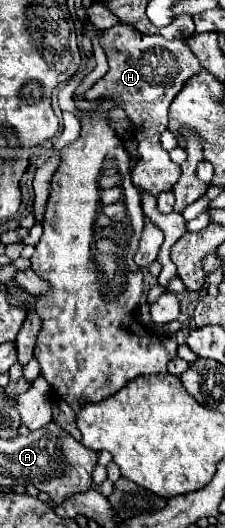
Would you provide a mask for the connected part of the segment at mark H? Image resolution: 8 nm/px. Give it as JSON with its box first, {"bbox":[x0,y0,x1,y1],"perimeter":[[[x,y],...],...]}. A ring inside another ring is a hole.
{"bbox":[85,23,201,195],"perimeter":[[[125,23],[101,31],[99,43],[107,53],[109,71],[85,93],[85,99],[113,99],[121,109],[125,109],[135,129],[139,151],[139,161],[131,173],[135,187],[145,189],[153,195],[169,191],[177,183],[181,169],[161,147],[159,135],[167,129],[167,115],[173,97],[181,91],[185,79],[195,75],[201,65],[197,63],[197,57],[189,51],[185,41],[169,41],[159,35],[141,35],[135,27]]]}

